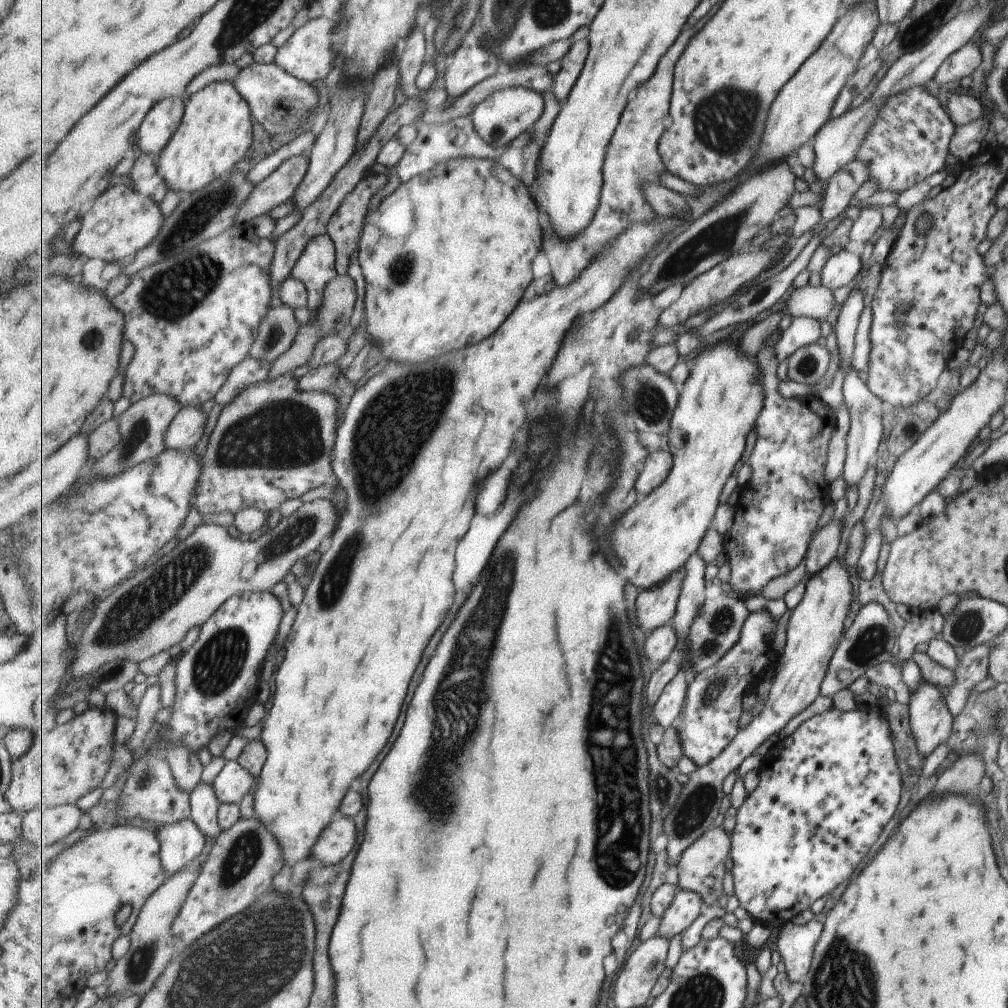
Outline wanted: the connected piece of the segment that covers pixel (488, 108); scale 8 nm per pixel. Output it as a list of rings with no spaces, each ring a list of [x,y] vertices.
[[[520,85],[500,89],[492,93],[492,96],[489,96],[478,105],[478,108],[476,108],[472,115],[482,138],[501,151],[505,151],[509,148],[506,146],[514,138],[522,136],[524,132],[530,131],[535,127],[535,124],[544,116],[546,108],[547,98],[543,92]]]

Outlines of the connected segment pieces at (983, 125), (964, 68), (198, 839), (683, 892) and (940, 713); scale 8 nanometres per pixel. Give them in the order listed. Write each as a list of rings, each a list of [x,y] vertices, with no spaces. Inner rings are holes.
[[[982,115],[970,124],[955,126],[955,133],[949,142],[949,152],[957,157],[959,162],[968,162],[970,157],[983,149],[981,142],[986,136],[989,124],[989,119]]]
[[[968,42],[944,60],[934,75],[934,82],[939,86],[958,82],[964,76],[970,76],[980,66],[980,62],[982,62],[980,48]]]
[[[193,817],[167,824],[159,830],[159,839],[163,844],[163,863],[169,876],[195,865],[208,844],[208,835]]]
[[[679,889],[676,900],[662,918],[659,934],[669,939],[685,933],[703,915],[706,908],[704,897],[690,889]]]
[[[923,678],[911,693],[908,705],[910,726],[917,749],[926,758],[936,746],[948,742],[953,714],[938,687]]]

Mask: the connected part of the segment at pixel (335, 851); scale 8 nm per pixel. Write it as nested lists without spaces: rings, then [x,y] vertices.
[[[344,814],[336,816],[336,820],[330,824],[328,832],[320,836],[320,844],[316,846],[314,856],[324,864],[338,864],[348,854],[354,852],[358,844],[358,828],[356,824],[346,818]]]

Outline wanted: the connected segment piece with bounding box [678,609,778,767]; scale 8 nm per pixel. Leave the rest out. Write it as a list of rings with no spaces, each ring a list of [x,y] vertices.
[[[768,609],[751,611],[740,642],[715,667],[691,679],[685,716],[678,730],[683,738],[685,755],[699,767],[718,759],[740,734],[740,718],[744,714],[746,696],[757,690],[768,672],[774,672],[772,637],[776,628],[778,621],[772,618]]]

